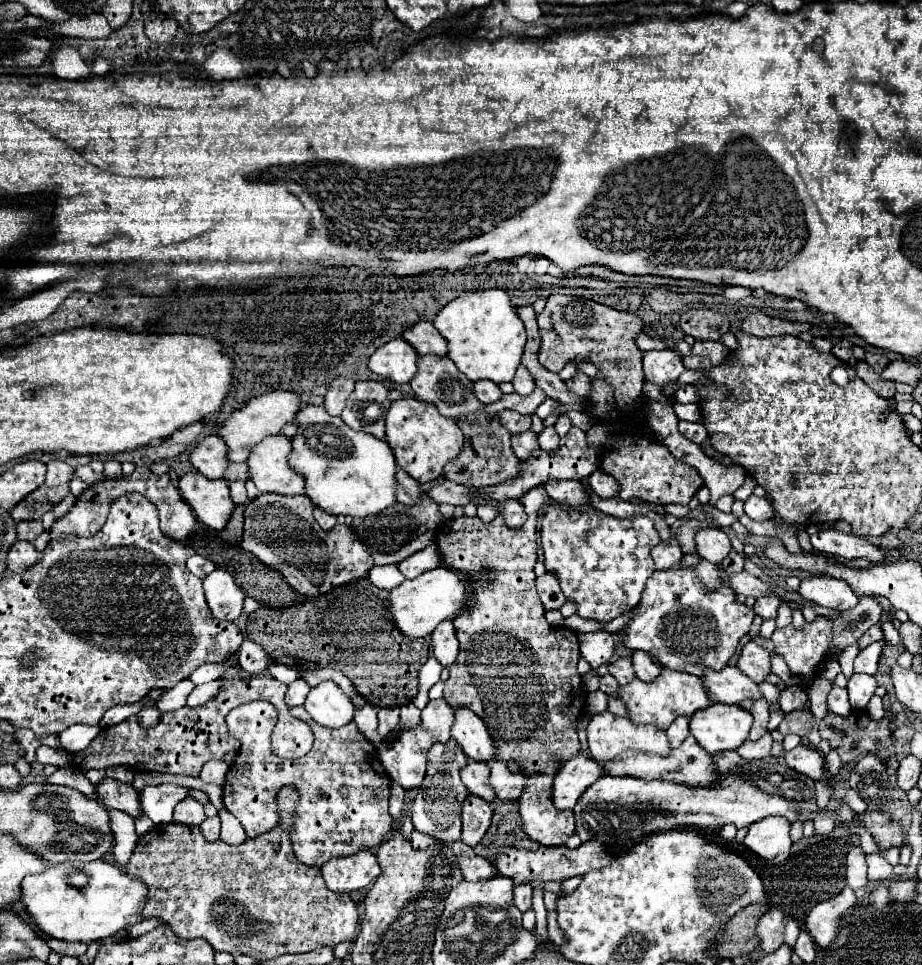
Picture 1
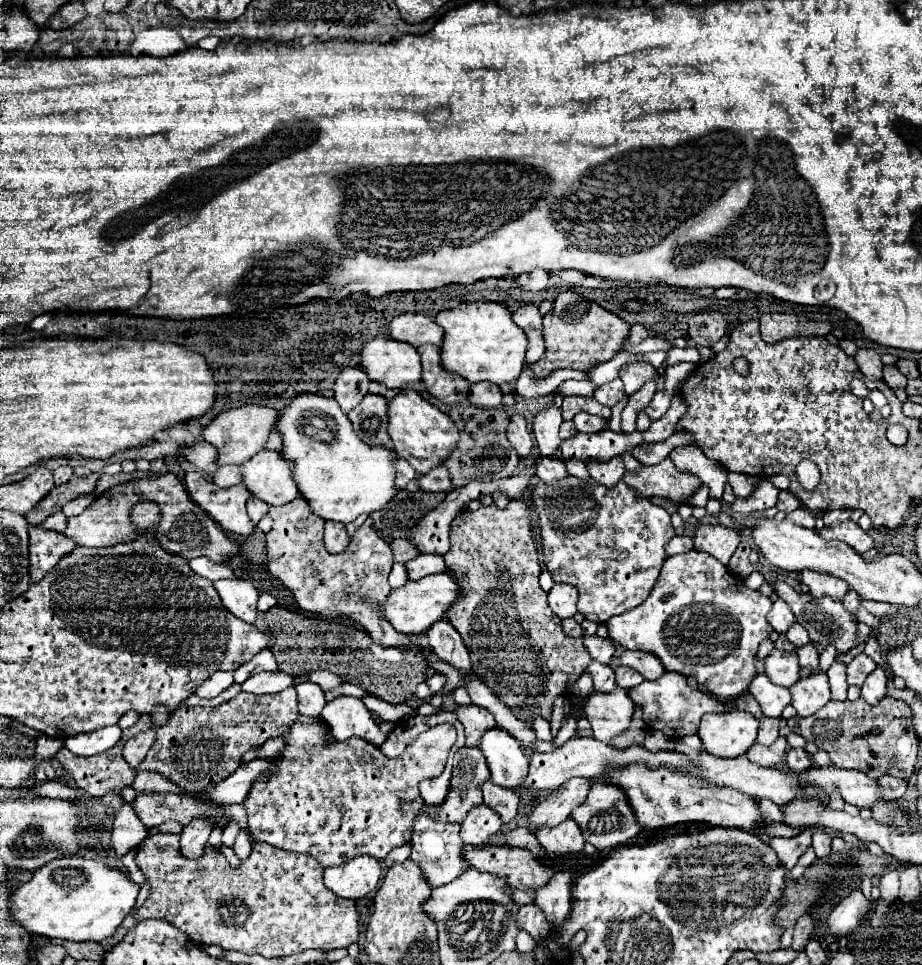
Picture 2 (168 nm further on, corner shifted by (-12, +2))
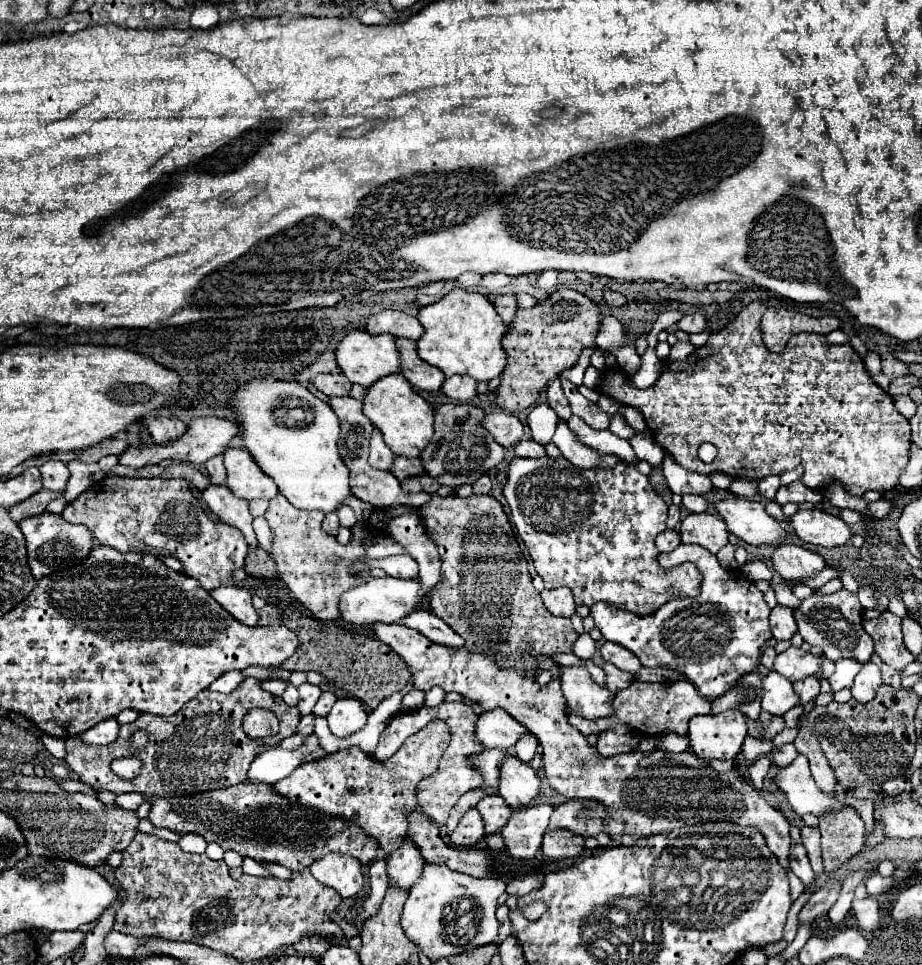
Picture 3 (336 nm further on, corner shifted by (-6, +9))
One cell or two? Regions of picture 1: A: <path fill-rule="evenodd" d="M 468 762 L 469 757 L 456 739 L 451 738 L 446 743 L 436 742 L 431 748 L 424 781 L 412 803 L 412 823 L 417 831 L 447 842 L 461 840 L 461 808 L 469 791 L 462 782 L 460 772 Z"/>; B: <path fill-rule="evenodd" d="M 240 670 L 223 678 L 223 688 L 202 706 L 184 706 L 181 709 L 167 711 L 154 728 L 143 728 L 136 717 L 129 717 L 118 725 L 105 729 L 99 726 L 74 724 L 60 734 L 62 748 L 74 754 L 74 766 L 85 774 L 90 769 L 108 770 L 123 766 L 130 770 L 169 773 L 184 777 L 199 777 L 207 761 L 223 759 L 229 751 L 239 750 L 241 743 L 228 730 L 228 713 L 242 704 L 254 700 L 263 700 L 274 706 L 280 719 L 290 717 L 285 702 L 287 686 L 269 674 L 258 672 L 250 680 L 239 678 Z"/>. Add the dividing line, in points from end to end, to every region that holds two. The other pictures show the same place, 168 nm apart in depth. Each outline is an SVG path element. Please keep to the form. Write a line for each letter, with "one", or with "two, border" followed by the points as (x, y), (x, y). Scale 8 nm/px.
A: one
B: two, border (101, 729), (89, 745), (74, 754)

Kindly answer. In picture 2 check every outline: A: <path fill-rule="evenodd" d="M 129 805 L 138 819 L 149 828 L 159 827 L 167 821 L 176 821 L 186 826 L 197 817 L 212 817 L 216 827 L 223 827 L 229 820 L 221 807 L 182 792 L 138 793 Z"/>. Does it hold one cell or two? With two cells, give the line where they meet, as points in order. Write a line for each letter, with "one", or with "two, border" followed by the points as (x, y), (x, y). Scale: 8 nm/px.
A: one

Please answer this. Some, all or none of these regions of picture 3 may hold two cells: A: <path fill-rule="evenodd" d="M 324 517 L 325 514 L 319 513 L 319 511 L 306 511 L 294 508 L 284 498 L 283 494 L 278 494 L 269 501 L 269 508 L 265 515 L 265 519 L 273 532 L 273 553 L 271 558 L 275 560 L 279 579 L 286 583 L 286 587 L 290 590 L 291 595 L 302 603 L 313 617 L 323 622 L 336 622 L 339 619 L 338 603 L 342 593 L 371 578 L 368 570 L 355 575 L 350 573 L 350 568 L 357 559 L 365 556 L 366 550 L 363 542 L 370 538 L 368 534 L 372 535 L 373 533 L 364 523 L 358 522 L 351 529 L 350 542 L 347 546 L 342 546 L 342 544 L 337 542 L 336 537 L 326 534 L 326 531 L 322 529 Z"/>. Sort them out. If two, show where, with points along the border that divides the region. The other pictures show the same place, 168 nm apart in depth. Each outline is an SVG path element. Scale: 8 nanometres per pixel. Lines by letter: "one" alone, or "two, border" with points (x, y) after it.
A: one

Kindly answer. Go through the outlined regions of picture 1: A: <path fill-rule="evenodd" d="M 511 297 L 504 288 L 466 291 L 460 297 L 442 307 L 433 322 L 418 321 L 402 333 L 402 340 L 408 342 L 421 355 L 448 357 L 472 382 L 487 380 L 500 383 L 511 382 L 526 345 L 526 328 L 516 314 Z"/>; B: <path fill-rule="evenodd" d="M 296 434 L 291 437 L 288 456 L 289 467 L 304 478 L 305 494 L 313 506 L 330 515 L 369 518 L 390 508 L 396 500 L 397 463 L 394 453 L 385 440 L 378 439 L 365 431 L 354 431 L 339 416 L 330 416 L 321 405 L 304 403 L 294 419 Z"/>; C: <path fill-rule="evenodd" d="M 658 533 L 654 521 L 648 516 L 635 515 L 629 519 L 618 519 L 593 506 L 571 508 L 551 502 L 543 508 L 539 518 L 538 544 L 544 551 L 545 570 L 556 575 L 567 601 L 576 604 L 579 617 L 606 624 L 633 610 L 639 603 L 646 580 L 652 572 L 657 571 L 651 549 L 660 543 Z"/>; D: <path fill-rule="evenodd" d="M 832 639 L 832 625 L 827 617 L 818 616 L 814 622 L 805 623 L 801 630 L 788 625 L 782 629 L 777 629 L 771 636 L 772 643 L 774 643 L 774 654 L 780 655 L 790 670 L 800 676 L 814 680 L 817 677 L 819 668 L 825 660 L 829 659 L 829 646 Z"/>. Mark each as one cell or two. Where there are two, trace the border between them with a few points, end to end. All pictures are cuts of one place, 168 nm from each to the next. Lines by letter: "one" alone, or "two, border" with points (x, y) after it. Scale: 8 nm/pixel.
A: two, border (433, 322), (433, 326), (444, 339), (447, 355)
B: one
C: one
D: one

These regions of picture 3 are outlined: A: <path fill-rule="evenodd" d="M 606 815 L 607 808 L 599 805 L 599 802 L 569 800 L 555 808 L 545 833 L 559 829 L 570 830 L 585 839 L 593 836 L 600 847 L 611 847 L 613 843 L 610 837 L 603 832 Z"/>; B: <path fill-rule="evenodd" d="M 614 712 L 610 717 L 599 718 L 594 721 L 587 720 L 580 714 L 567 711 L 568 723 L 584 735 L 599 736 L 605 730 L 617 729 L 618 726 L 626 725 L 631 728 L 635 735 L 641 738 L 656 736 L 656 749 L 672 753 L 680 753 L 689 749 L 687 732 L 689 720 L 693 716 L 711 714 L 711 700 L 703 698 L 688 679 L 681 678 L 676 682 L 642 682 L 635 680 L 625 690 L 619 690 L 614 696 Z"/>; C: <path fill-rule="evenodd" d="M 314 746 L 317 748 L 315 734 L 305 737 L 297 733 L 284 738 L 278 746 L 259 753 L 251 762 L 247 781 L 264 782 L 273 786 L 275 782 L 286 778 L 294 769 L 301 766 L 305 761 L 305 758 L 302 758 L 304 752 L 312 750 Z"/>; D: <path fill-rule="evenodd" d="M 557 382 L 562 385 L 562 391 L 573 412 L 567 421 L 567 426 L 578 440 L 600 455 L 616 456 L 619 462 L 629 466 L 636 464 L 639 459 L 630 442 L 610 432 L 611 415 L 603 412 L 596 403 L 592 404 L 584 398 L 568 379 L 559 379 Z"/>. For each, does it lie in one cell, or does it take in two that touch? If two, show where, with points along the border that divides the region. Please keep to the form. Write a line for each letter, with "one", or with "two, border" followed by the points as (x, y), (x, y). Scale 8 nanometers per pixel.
A: one
B: two, border (686, 735), (671, 732), (657, 737)
C: two, border (306, 737), (300, 746), (292, 749), (283, 749), (278, 746)
D: two, border (573, 415), (578, 415), (592, 427), (608, 429)

